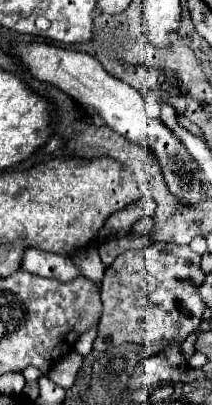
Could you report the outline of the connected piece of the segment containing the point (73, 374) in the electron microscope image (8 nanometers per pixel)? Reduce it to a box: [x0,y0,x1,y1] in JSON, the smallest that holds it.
[47,351,83,389]

